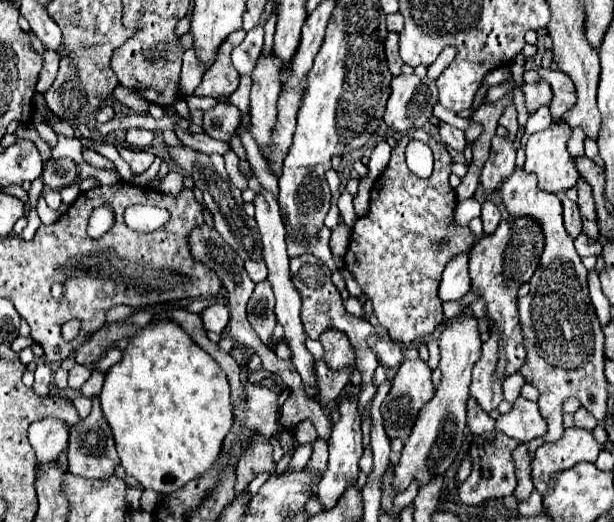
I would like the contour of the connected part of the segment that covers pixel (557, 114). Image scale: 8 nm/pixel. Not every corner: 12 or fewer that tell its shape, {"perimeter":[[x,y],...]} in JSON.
{"perimeter":[[532,57],[525,70],[535,70],[554,91],[550,113],[560,119],[574,103],[572,79],[562,71],[538,69]]}

